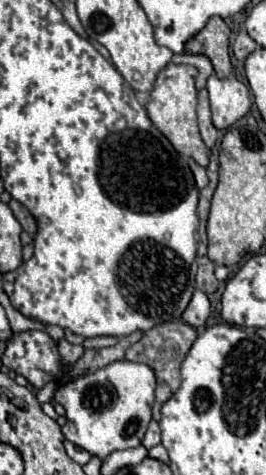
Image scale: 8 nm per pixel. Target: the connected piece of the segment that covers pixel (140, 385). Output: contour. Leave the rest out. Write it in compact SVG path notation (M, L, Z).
M125 359L89 373L75 383L59 387L55 401L65 409L65 439L89 451L91 455L97 455L99 459L105 459L113 451L141 445L141 439L151 421L155 385L155 373L149 365Z

